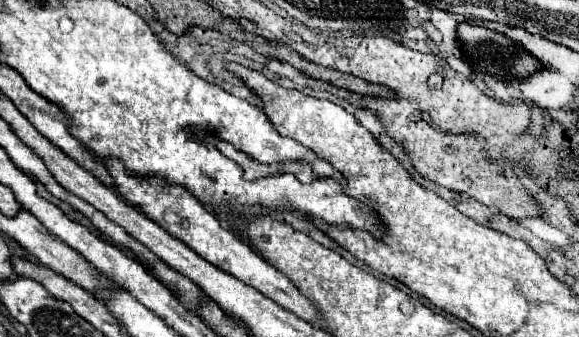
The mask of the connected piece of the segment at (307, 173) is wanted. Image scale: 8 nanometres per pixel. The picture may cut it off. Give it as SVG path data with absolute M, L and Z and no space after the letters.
M283 162L283 172L291 172L297 176L299 182L311 182L313 180L313 170L307 162Z

